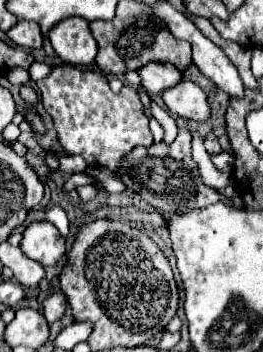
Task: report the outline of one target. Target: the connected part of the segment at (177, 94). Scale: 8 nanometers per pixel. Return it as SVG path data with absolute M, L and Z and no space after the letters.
M187 79L177 83L175 87L169 87L169 91L161 93L161 99L169 113L185 117L185 119L195 119L203 121L209 117L209 103L207 95L203 89Z

